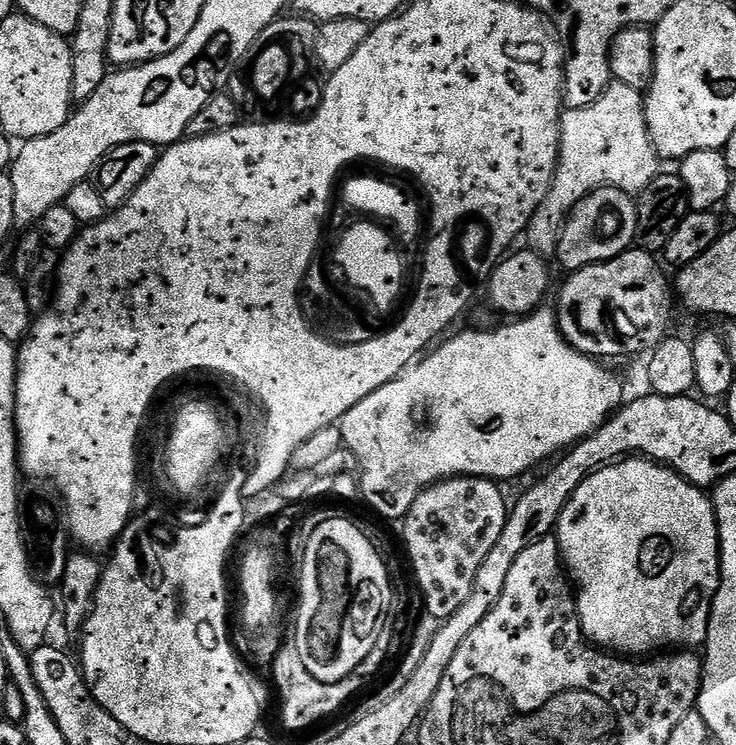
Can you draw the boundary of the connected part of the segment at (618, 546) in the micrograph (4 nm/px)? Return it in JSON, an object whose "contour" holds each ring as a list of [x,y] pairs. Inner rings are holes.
{"contour":[[[625,458],[599,468],[597,472],[591,472],[579,484],[558,518],[554,535],[557,544],[560,545],[560,558],[567,575],[574,581],[580,630],[593,645],[628,658],[644,658],[661,650],[696,650],[699,644],[701,647],[707,641],[712,603],[720,585],[720,531],[716,525],[716,510],[705,489],[696,488],[666,464],[658,464],[655,460],[647,458]]]}

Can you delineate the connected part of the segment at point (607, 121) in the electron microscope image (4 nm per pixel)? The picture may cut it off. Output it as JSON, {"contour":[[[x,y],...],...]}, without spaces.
{"contour":[[[613,80],[598,98],[598,102],[590,102],[590,106],[581,108],[564,108],[560,114],[560,156],[556,160],[556,173],[546,198],[542,198],[538,210],[532,215],[532,221],[528,223],[527,247],[545,258],[555,257],[560,232],[576,204],[591,192],[604,187],[616,187],[629,194],[638,194],[646,190],[646,186],[650,186],[656,176],[661,175],[660,164],[662,165],[662,157],[656,153],[646,126],[644,96],[634,90],[634,86]]]}

